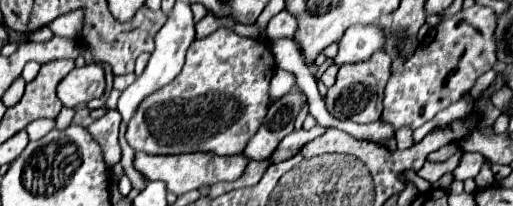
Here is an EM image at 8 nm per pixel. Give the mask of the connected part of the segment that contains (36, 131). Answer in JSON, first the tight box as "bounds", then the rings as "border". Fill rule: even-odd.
{"bounds":[26,119,55,140],"border":[[[38,119],[30,123],[26,132],[30,140],[39,140],[43,138],[55,126],[55,121],[50,119]]]}

